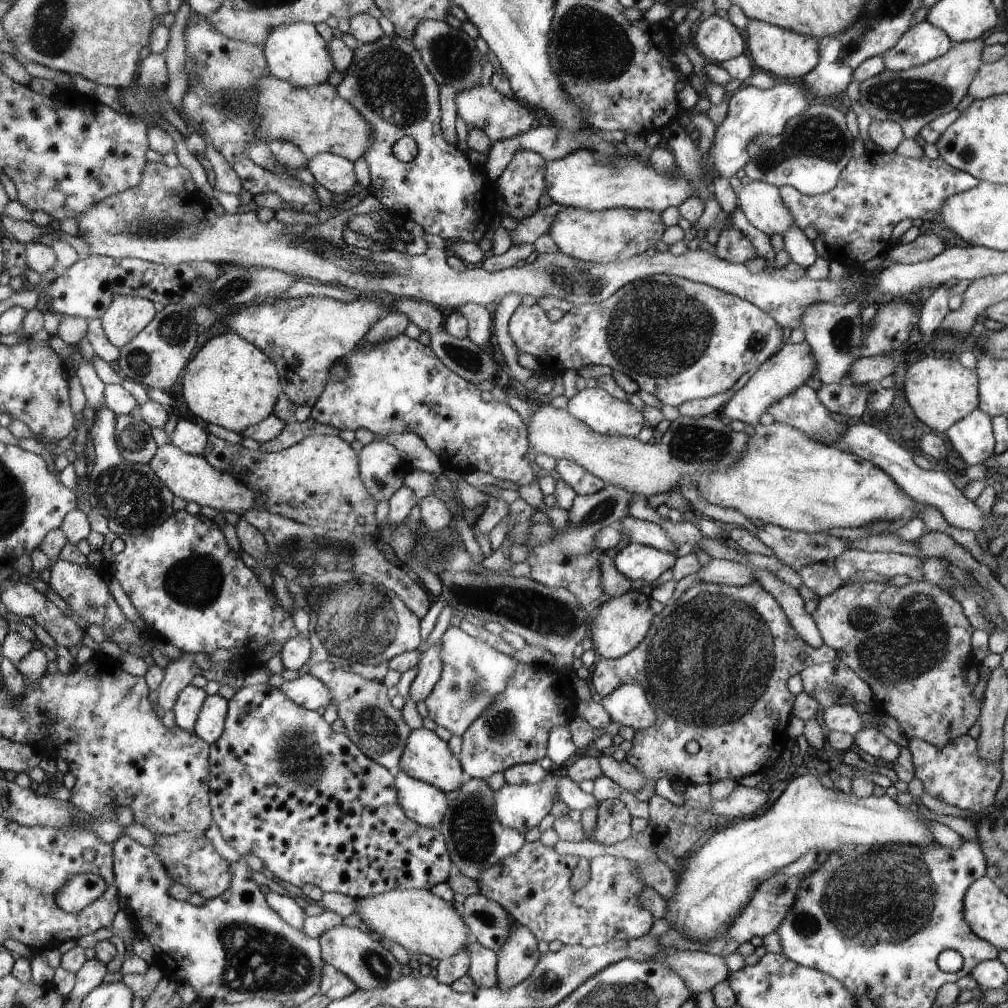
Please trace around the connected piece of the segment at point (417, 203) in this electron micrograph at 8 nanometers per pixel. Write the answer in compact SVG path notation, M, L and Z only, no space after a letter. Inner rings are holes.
M384 34L380 40L367 45L360 44L354 50L354 58L344 73L342 83L336 87L348 102L352 103L375 127L375 144L363 156L370 170L370 194L380 202L381 208L392 210L404 221L414 220L422 226L426 234L438 235L444 240L463 240L478 244L498 216L494 196L494 185L489 181L484 169L476 167L476 176L466 153L450 144L443 135L441 108L439 101L440 86L422 55L410 39L394 36L389 40ZM403 136L410 136L418 147L418 154L409 163L400 162L392 152L392 147Z

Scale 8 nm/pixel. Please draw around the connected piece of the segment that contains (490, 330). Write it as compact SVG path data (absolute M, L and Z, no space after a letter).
M466 303L456 310L467 320L468 338L477 347L486 346L494 334L492 308L476 303Z

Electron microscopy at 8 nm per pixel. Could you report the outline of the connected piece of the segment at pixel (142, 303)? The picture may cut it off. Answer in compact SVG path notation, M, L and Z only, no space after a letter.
M120 295L114 297L100 320L107 339L121 349L152 322L156 313L152 300Z

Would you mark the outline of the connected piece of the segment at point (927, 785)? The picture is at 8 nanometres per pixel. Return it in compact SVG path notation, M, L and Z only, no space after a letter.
M962 735L942 748L920 739L909 739L907 747L911 752L915 777L922 782L926 794L975 815L985 814L994 805L996 791L1003 779L1001 761L984 760L973 738Z

